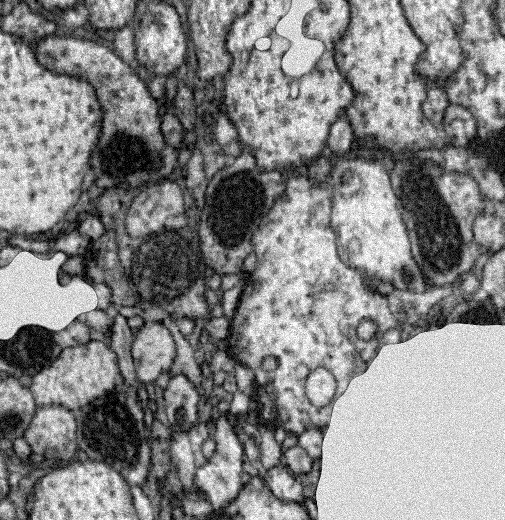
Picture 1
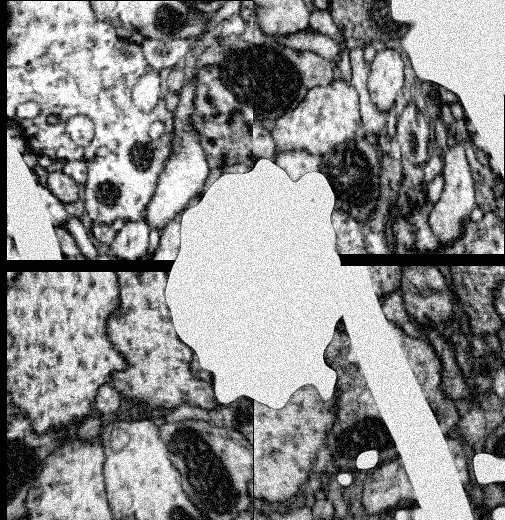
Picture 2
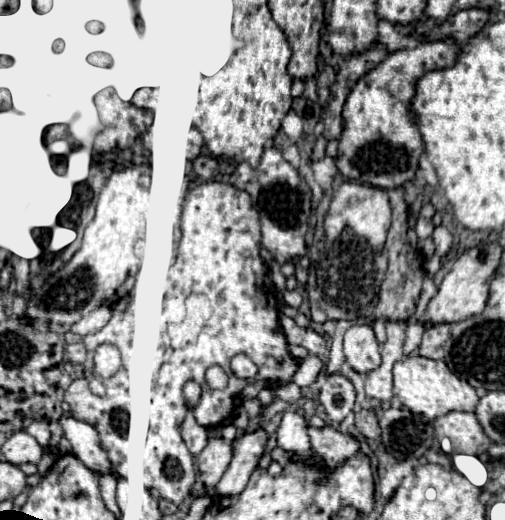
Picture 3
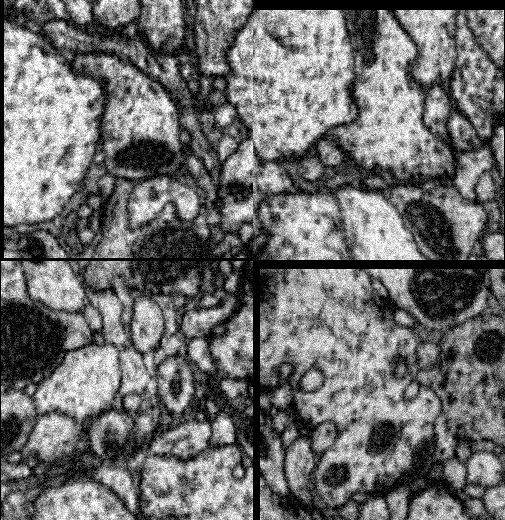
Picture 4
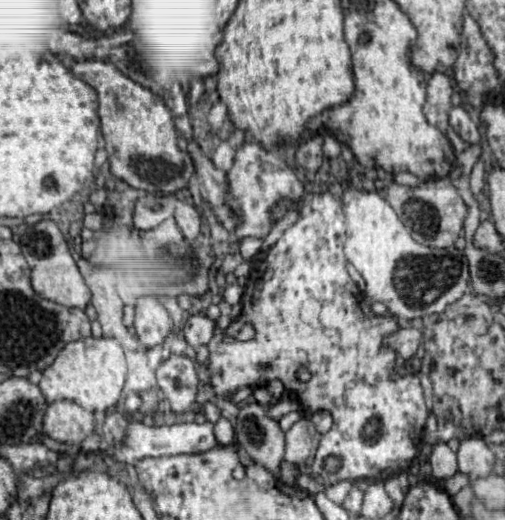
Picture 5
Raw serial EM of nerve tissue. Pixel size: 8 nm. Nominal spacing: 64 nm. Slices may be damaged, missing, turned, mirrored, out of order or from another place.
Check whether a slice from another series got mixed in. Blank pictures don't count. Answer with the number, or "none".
none

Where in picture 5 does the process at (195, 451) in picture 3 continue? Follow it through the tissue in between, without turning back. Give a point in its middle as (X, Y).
(322, 421)

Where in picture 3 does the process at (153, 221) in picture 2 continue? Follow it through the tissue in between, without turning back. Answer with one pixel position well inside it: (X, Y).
(87, 449)

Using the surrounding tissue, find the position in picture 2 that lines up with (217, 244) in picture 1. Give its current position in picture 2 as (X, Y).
(496, 498)

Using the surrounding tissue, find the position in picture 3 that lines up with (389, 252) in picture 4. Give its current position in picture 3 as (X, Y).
(109, 243)

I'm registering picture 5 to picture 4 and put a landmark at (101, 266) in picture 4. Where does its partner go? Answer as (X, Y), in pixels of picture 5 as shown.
(103, 265)

